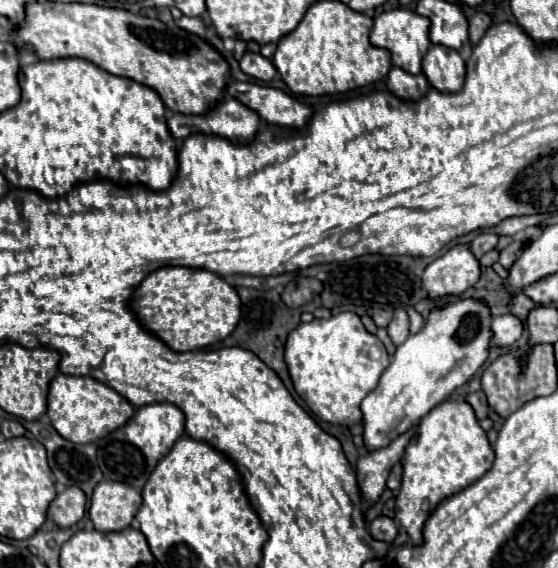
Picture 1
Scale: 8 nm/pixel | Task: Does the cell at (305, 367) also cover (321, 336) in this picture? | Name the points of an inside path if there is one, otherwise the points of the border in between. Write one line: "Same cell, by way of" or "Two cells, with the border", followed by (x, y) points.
Same cell, by way of (309, 365)

